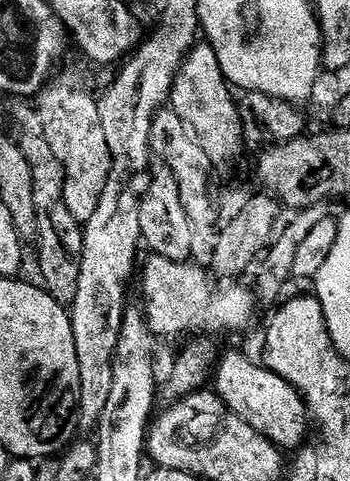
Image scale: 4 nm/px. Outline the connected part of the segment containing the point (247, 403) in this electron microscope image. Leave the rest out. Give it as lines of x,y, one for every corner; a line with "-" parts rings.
227,353
222,354
221,360
218,362
217,370
219,374
214,374
213,385
217,390
220,398
226,399
236,410
242,411
253,422
255,428
260,429
262,433
267,434
272,441
276,443
284,443
283,441
299,441
302,442
309,433
309,406
302,393
282,377
273,369
254,365
249,358
243,353

